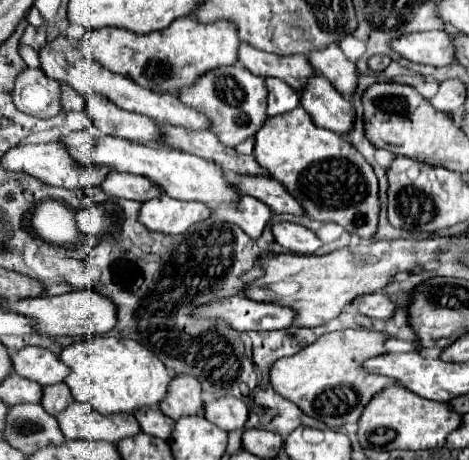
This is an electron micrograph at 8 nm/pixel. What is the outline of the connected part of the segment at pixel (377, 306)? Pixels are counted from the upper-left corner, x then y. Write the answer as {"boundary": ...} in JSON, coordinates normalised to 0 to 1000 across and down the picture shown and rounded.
{"boundary":[[[802,633],[802,637],[785,637],[785,641],[768,641],[759,646],[746,667],[755,676],[768,676],[772,685],[785,689],[802,689],[802,693],[827,693],[840,680],[840,663],[832,659],[832,650],[823,646],[819,633]]]}

